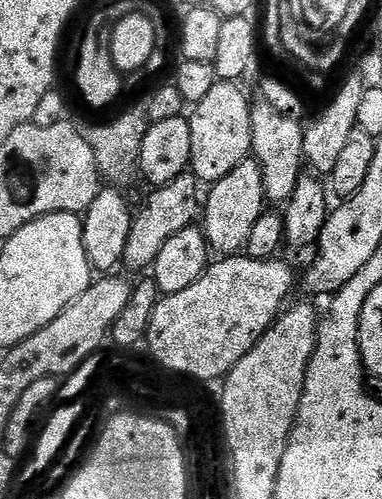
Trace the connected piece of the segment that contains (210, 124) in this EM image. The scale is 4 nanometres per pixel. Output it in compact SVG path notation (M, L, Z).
M219 81L208 91L208 96L193 106L188 120L192 127L192 155L189 172L199 182L213 183L224 179L232 167L247 160L252 153L252 108L251 98L242 94L241 84L232 81Z

